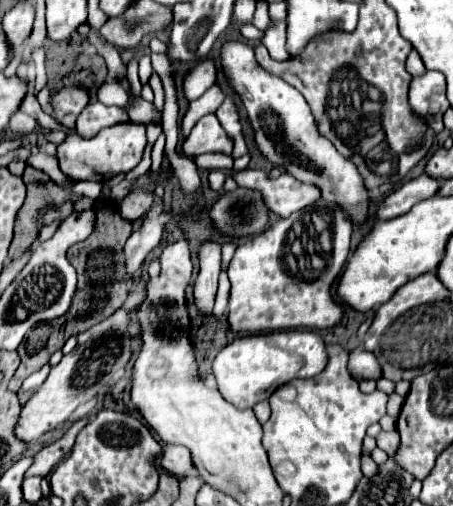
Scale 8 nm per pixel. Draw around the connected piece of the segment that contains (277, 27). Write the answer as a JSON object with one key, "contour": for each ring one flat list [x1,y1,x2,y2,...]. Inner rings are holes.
{"contour":[[273,21,271,27,265,31,265,37,261,43,267,47,271,59,275,61,289,59,287,49,285,49,285,23,283,21]]}

